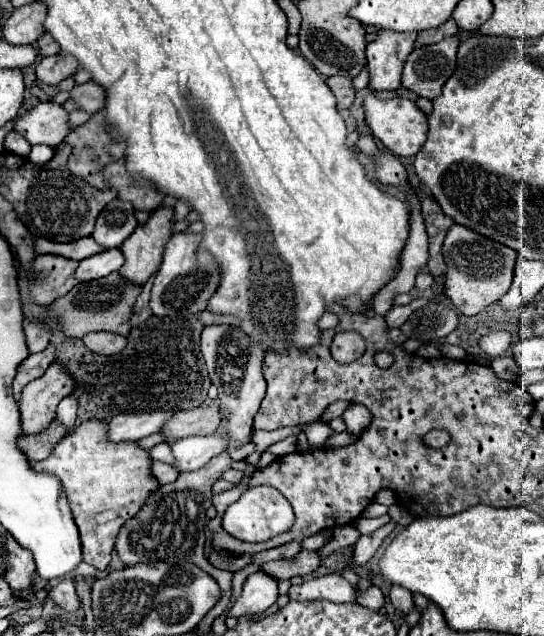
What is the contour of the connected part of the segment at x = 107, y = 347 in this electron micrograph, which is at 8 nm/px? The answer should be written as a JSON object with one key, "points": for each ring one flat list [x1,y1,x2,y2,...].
{"points":[[89,333,81,341,91,353,99,353,99,355,119,353,127,343,127,339,117,333]]}

